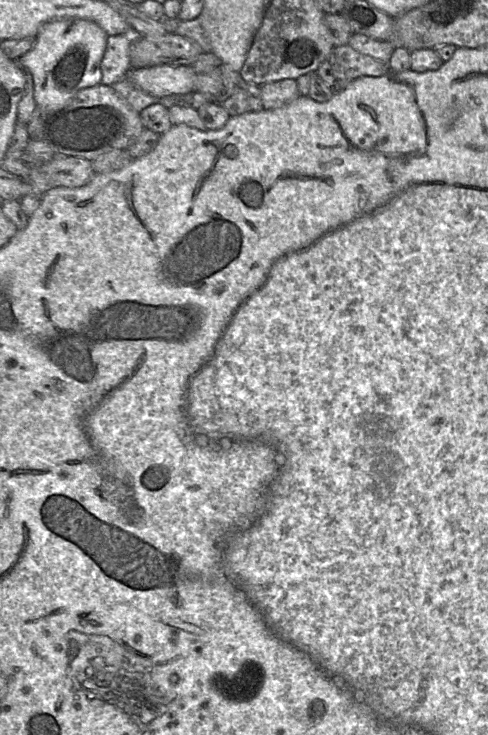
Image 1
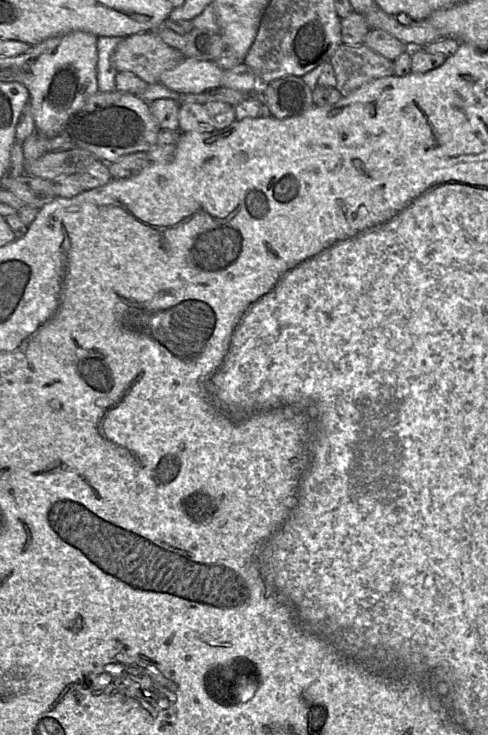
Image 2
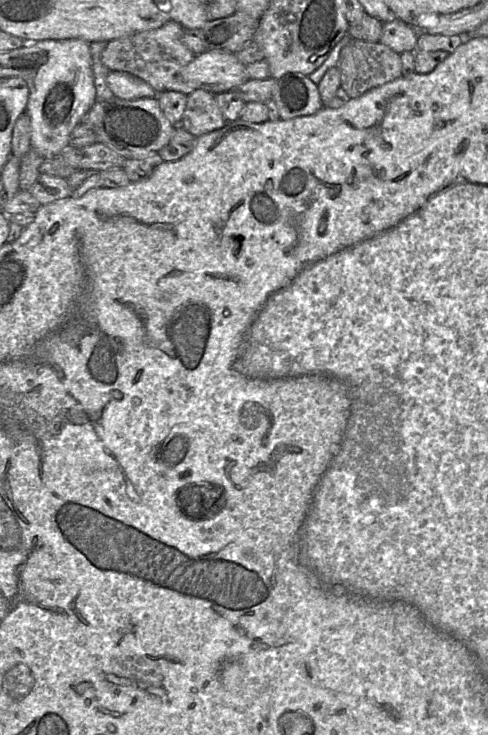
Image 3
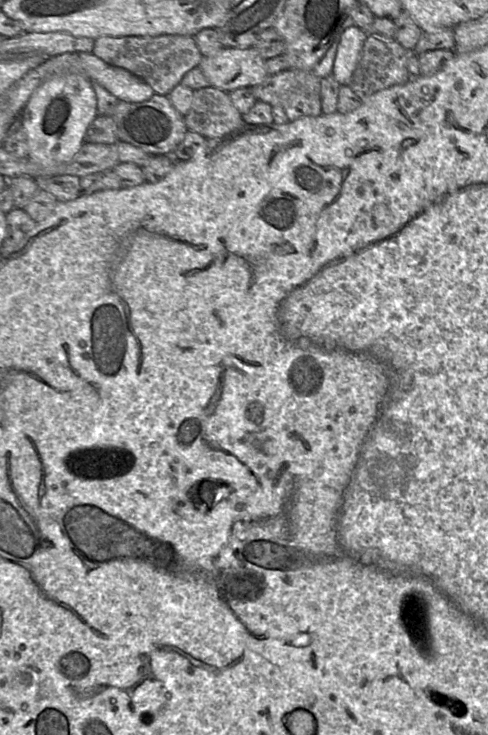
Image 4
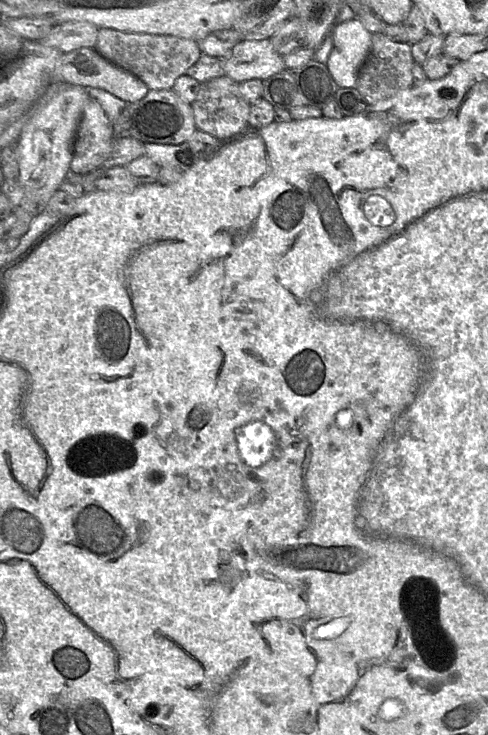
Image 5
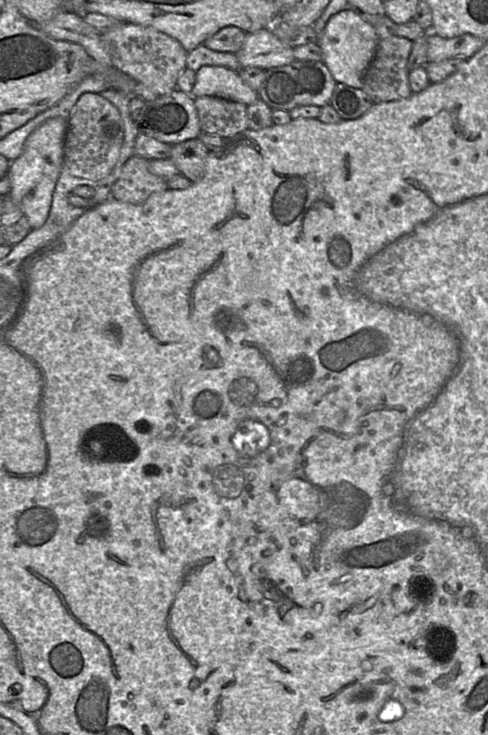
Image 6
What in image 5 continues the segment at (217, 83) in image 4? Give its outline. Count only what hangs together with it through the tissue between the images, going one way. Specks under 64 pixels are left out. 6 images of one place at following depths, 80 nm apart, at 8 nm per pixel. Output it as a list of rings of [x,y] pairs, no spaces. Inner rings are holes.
[[[270,38],[242,40],[221,60],[224,75],[237,83],[251,79],[265,80],[287,69],[283,56],[274,49]]]

